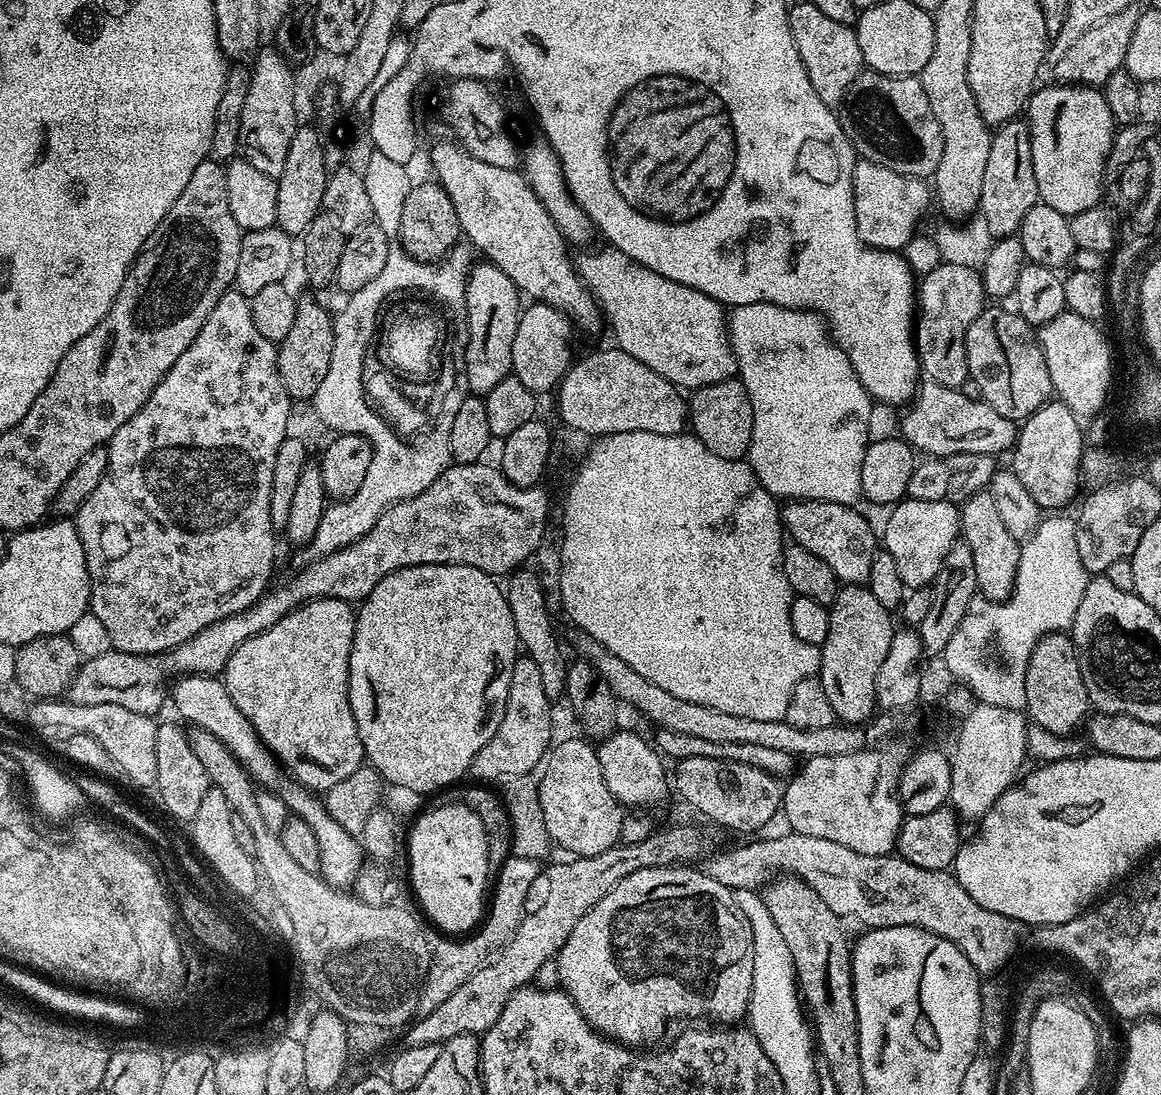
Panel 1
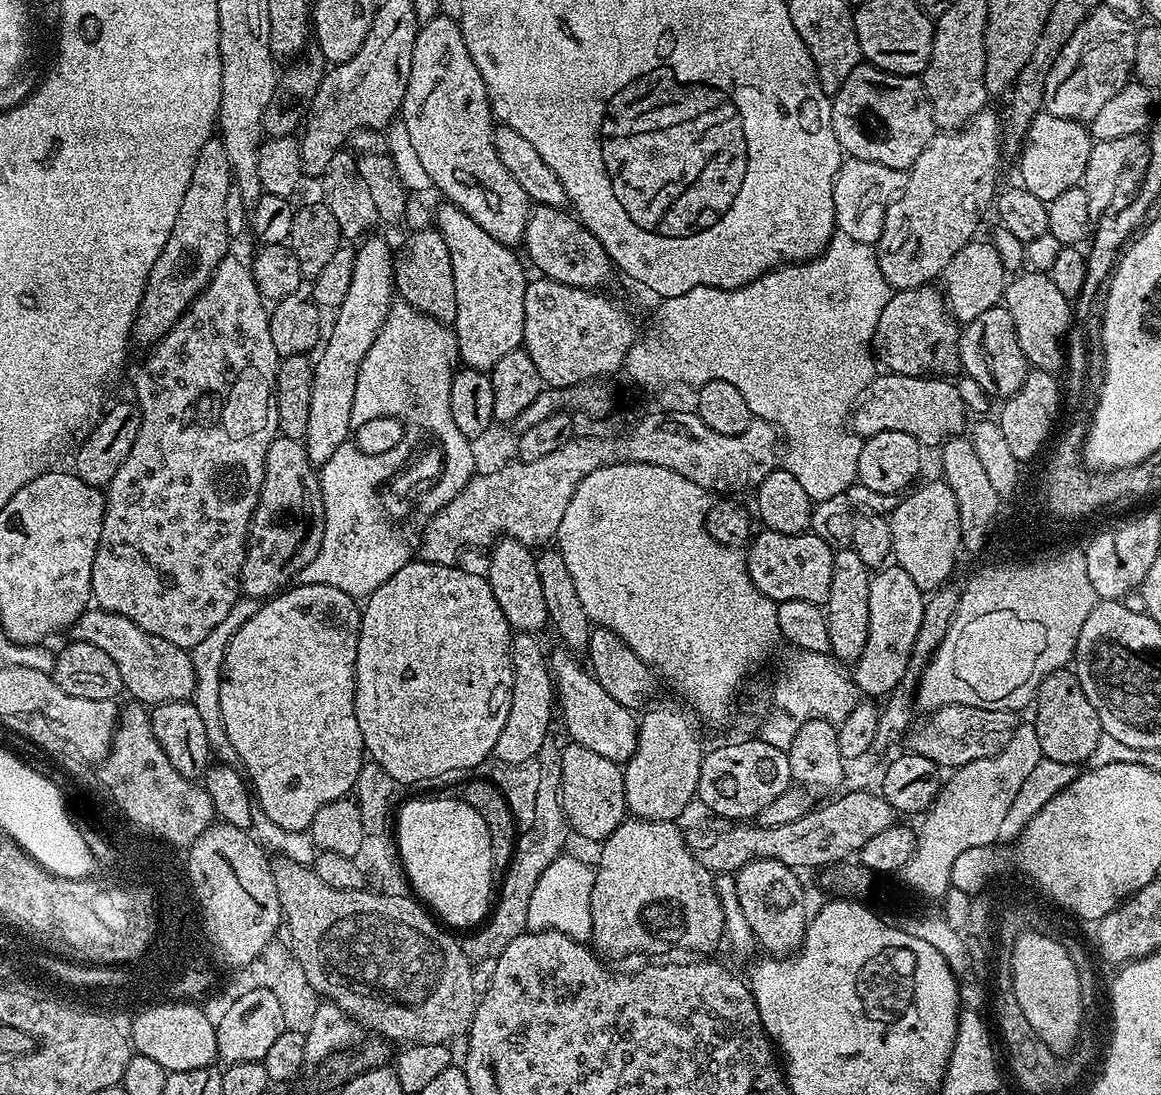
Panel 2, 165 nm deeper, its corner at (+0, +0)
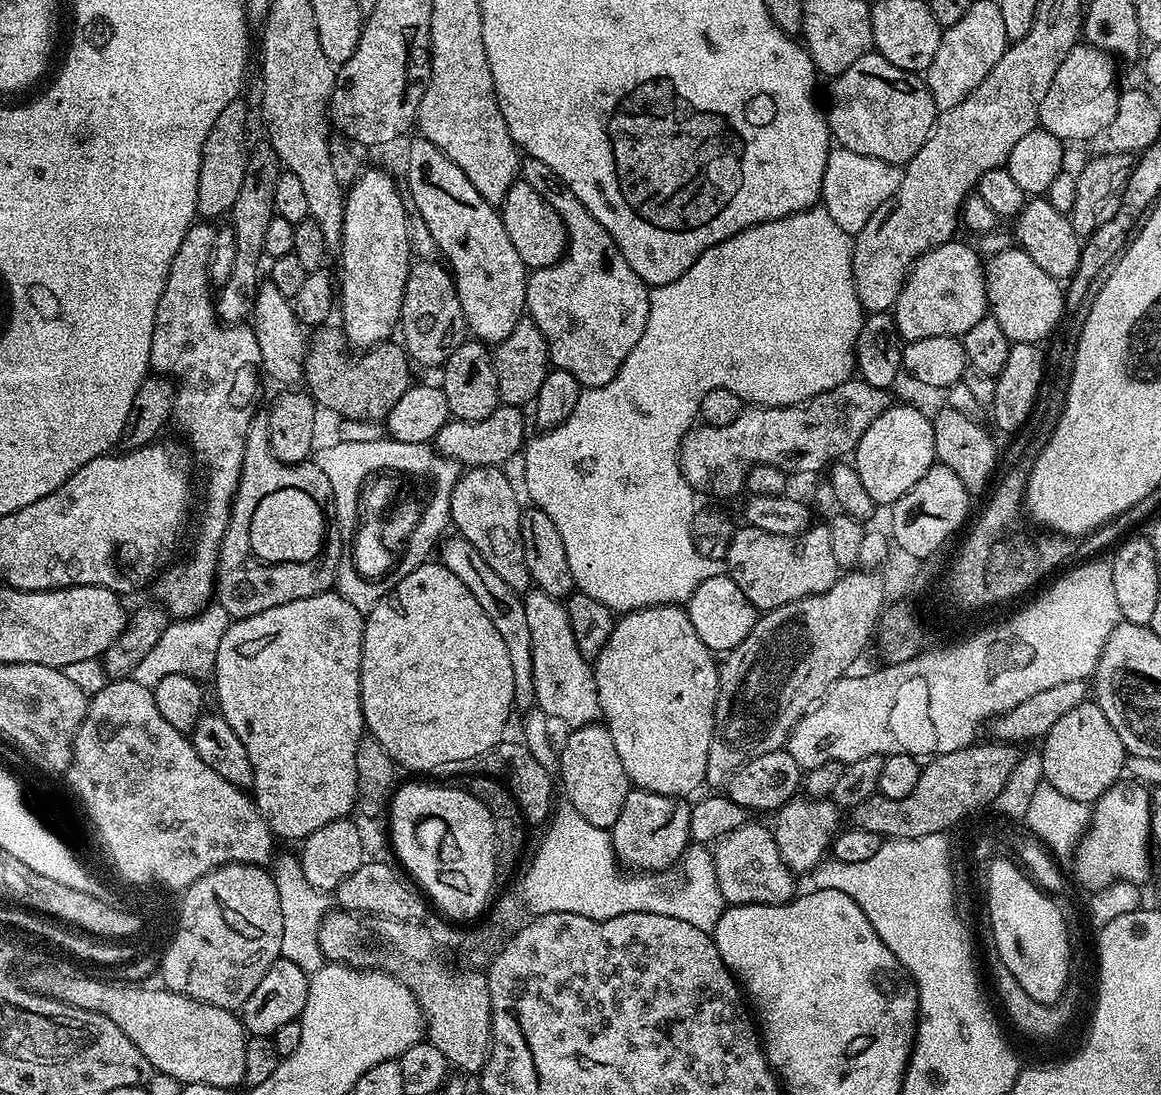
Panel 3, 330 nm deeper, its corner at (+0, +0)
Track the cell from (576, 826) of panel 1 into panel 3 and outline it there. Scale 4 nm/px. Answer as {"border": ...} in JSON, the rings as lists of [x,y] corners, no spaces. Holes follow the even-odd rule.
{"border":[[[600,722],[573,728],[567,734],[564,749],[561,747],[558,752],[558,780],[564,783],[564,796],[586,822],[611,830],[614,822],[618,822],[618,814],[622,814],[630,790],[628,775],[622,770],[622,758],[614,750],[614,738]]]}

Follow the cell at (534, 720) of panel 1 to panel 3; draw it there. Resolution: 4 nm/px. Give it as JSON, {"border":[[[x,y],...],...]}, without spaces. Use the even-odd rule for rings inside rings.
{"border":[[[459,534],[450,536],[439,545],[439,563],[444,564],[446,570],[450,570],[450,574],[454,574],[460,581],[466,582],[466,590],[470,590],[470,594],[474,594],[474,599],[478,601],[478,606],[482,606],[486,618],[490,618],[490,622],[494,622],[498,634],[502,634],[502,642],[506,645],[507,652],[510,653],[510,666],[514,670],[515,707],[522,708],[521,710],[531,709],[536,702],[534,662],[530,646],[530,626],[526,622],[526,606],[521,593],[515,592],[510,586],[506,586],[506,582],[502,582],[502,578],[498,578],[496,571],[486,563],[486,558],[482,558],[482,554],[478,554],[478,550],[474,550],[474,546],[465,536]]]}

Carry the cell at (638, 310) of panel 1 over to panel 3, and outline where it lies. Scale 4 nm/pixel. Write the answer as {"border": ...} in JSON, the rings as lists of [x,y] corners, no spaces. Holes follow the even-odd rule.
{"border":[[[523,178],[517,179],[516,183],[510,186],[498,211],[506,226],[506,234],[510,234],[510,243],[514,245],[514,250],[518,250],[518,258],[522,258],[525,268],[545,268],[562,259],[568,247],[566,226],[562,218],[558,218],[554,206],[550,206],[550,202],[539,196]]]}

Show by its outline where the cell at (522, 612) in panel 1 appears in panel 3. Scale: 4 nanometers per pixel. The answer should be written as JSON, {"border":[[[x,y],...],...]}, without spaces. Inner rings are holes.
{"border":[[[499,467],[470,468],[459,477],[450,495],[451,527],[465,536],[486,558],[493,568],[515,592],[529,591],[532,579],[526,570],[526,554],[523,548],[522,526],[520,525],[522,505],[516,497],[516,488],[503,476]]]}

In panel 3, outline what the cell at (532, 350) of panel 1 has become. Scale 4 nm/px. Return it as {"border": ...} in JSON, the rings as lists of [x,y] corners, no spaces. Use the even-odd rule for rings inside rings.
{"border":[[[530,156],[521,163],[520,176],[539,196],[546,198],[550,206],[554,206],[558,218],[562,218],[568,231],[568,247],[562,259],[545,268],[529,271],[524,299],[527,319],[533,320],[538,330],[542,330],[542,338],[546,338],[548,343],[548,359],[552,368],[561,368],[574,374],[584,388],[606,386],[606,382],[616,377],[630,350],[638,346],[642,330],[646,330],[646,318],[650,314],[649,285],[638,278],[634,270],[630,270],[630,262],[626,262],[614,238],[606,234],[606,226],[602,226],[602,222],[598,222],[598,218],[594,218],[594,214],[590,214],[590,210],[586,210],[578,198],[574,198],[574,190],[570,190],[570,186],[566,186],[566,182],[562,182],[562,178],[550,170],[550,166]]]}

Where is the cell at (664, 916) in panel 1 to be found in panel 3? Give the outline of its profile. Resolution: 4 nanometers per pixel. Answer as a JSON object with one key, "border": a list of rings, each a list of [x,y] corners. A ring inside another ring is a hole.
{"border":[[[633,787],[626,794],[626,802],[622,806],[622,814],[618,814],[618,822],[614,822],[610,830],[616,858],[621,865],[641,873],[661,872],[678,865],[692,840],[691,813],[692,804],[687,799],[663,796]]]}

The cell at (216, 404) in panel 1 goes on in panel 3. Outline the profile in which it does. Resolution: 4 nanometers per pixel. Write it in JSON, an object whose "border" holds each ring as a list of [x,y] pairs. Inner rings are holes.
{"border":[[[204,222],[193,223],[182,238],[178,250],[174,254],[174,258],[170,262],[170,274],[166,278],[166,286],[162,290],[162,294],[158,298],[158,310],[154,318],[154,338],[150,346],[150,358],[152,359],[151,367],[157,373],[163,374],[171,378],[176,386],[176,401],[172,407],[174,413],[174,424],[184,431],[184,436],[188,440],[192,440],[192,448],[196,451],[196,456],[200,459],[200,464],[205,468],[208,473],[204,476],[204,509],[200,512],[200,521],[196,524],[196,537],[192,540],[192,549],[188,552],[188,557],[185,558],[184,564],[176,564],[173,568],[165,567],[163,571],[155,577],[154,583],[151,585],[150,592],[153,592],[155,603],[163,608],[168,613],[169,617],[176,620],[185,620],[188,617],[196,616],[199,612],[207,608],[209,604],[213,603],[214,593],[216,591],[216,567],[220,561],[220,543],[226,534],[226,526],[228,519],[232,513],[232,499],[238,490],[238,482],[242,474],[242,454],[246,446],[246,434],[250,430],[250,422],[253,416],[257,415],[258,408],[256,408],[256,395],[260,392],[260,376],[262,380],[262,369],[260,367],[260,351],[258,350],[258,338],[256,331],[244,322],[221,322],[216,314],[216,305],[214,303],[214,288],[211,288],[210,277],[208,274],[208,263],[212,257],[212,247],[214,246],[214,238],[216,237],[215,231],[206,225],[200,224]]]}

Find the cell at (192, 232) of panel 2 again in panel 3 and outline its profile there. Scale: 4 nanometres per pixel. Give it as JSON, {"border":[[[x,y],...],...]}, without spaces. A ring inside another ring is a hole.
{"border":[[[237,98],[218,114],[214,126],[210,126],[210,134],[206,134],[206,142],[202,146],[200,173],[198,174],[198,198],[196,211],[201,217],[220,216],[231,213],[234,202],[238,198],[238,190],[242,190],[244,175],[248,173],[248,112],[244,109],[243,99]]]}

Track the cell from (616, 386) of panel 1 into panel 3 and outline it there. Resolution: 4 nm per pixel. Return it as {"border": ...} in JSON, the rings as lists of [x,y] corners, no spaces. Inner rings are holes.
{"border":[[[501,403],[500,407],[494,410],[494,414],[490,414],[490,418],[482,418],[478,422],[449,419],[448,424],[438,430],[434,441],[435,451],[448,462],[455,462],[465,469],[504,466],[511,456],[521,455],[526,443],[524,416],[520,412],[523,411],[515,404]]]}

